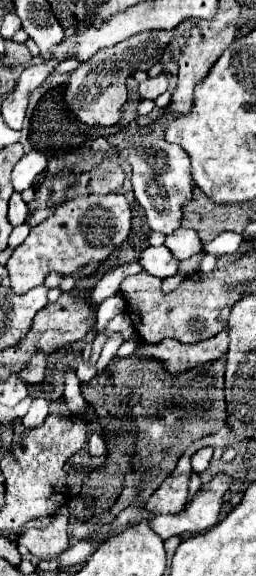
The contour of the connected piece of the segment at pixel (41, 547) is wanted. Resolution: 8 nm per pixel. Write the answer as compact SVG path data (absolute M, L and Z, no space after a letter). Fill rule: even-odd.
M65 502L59 508L59 514L51 516L51 522L47 528L43 528L43 530L31 528L25 534L21 534L17 542L41 560L53 558L53 556L57 556L69 548L67 524L69 524L69 504Z

